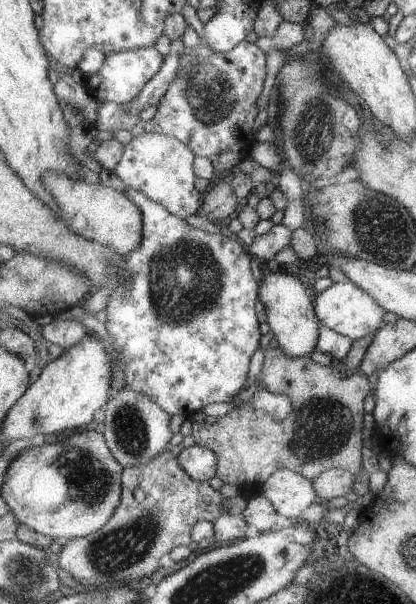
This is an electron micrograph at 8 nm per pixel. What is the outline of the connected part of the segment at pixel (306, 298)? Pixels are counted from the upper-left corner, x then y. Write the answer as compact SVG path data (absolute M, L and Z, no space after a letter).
M274 269L262 278L258 296L264 305L270 330L281 350L291 358L307 358L311 351L318 350L322 324L315 314L314 298L305 288L305 284L286 272L275 272Z

